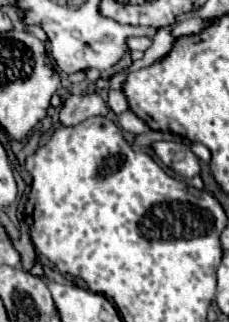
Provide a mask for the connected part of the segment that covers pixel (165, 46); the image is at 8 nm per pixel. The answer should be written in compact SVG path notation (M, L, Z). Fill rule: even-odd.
M171 27L159 29L157 35L153 37L153 45L147 49L147 57L141 59L141 61L133 61L131 69L139 69L139 67L145 67L145 65L151 65L151 63L163 59L163 55L171 51L173 41L175 41L175 39L171 37Z

